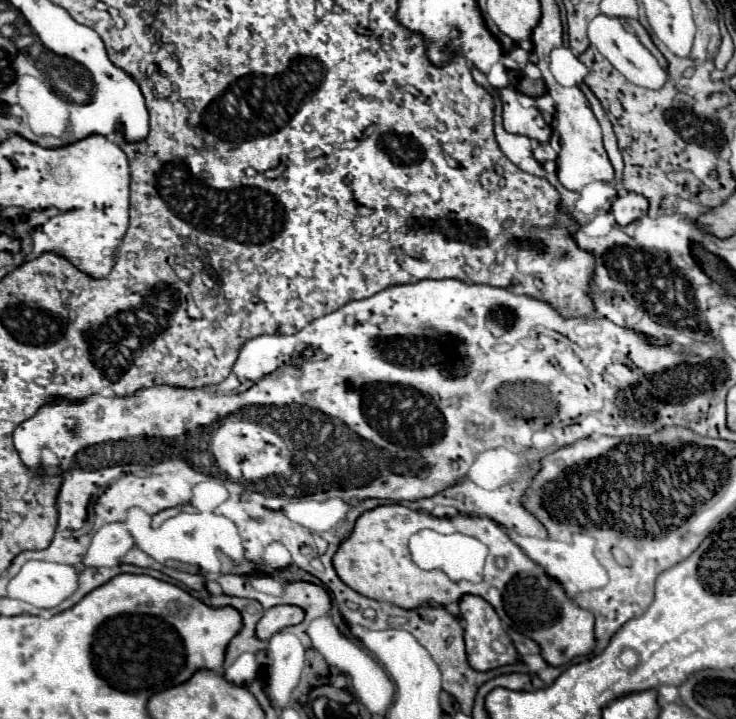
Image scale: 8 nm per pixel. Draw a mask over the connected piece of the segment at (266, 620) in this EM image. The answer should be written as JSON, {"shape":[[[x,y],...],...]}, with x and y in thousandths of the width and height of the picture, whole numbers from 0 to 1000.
{"shape":[[[376,843],[376,846],[365,846],[360,848],[357,860],[349,865],[346,871],[346,885],[352,890],[365,890],[371,882],[376,882],[379,876],[390,873],[390,871],[401,871],[412,862],[412,851],[409,846],[398,846],[398,843]]]}

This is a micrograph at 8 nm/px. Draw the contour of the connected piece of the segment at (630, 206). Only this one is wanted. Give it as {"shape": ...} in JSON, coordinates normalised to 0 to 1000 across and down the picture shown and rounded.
{"shape":[[[852,267],[849,273],[841,273],[833,281],[833,300],[838,306],[841,314],[852,314],[860,306],[871,303],[874,298],[879,298],[879,278],[871,270],[863,267]]]}

